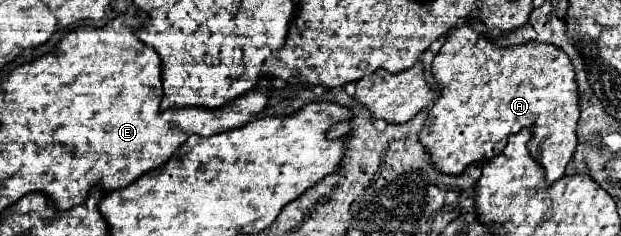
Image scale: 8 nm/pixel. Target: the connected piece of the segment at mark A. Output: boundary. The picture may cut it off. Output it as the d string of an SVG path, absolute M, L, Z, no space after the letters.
M467 23L451 29L445 35L445 43L433 59L431 73L439 83L441 93L425 119L423 129L419 131L419 141L425 147L431 165L439 173L453 177L461 175L469 165L483 163L493 155L499 155L509 135L519 133L523 127L531 127L533 137L529 141L529 153L537 163L541 163L547 185L553 185L565 175L565 167L577 147L575 129L579 121L579 95L573 65L561 49L549 43L525 43L499 49L495 43L479 37L477 31Z

